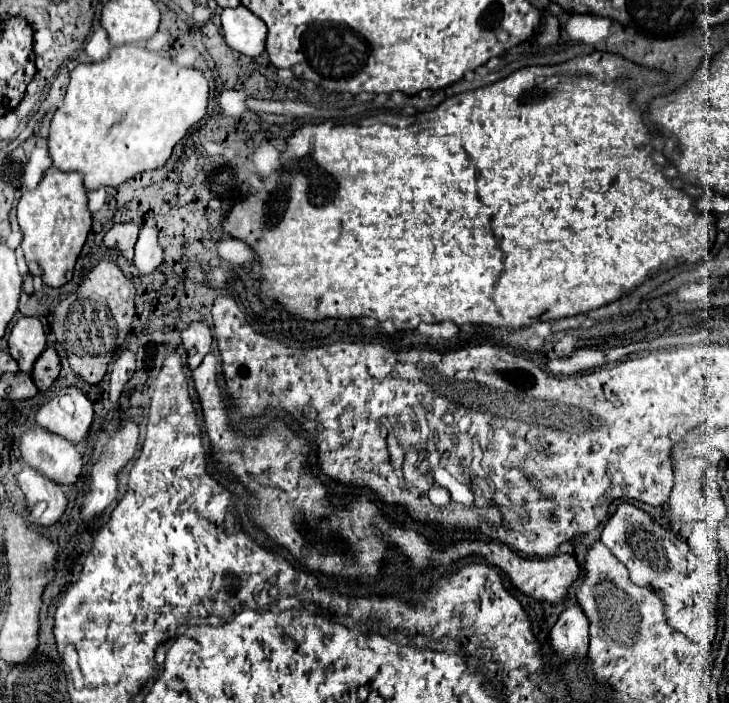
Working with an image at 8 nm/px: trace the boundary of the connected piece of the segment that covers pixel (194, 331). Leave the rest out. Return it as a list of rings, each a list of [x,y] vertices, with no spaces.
[[[190,323],[188,329],[182,331],[182,345],[188,355],[188,367],[196,369],[212,349],[210,327],[206,323]]]

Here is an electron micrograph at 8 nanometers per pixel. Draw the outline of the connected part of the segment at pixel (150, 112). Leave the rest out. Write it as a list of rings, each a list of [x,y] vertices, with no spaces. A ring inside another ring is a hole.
[[[120,45],[100,63],[80,63],[70,73],[62,107],[52,117],[48,149],[60,171],[84,175],[86,191],[118,187],[136,173],[160,169],[174,145],[206,115],[208,81],[200,71],[176,67],[142,45]]]

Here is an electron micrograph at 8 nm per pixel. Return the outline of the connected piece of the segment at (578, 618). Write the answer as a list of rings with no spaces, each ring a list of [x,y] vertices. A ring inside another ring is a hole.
[[[578,605],[564,609],[564,613],[558,617],[556,625],[550,631],[550,643],[552,643],[552,649],[564,661],[586,657],[588,643],[590,643],[588,617]]]

